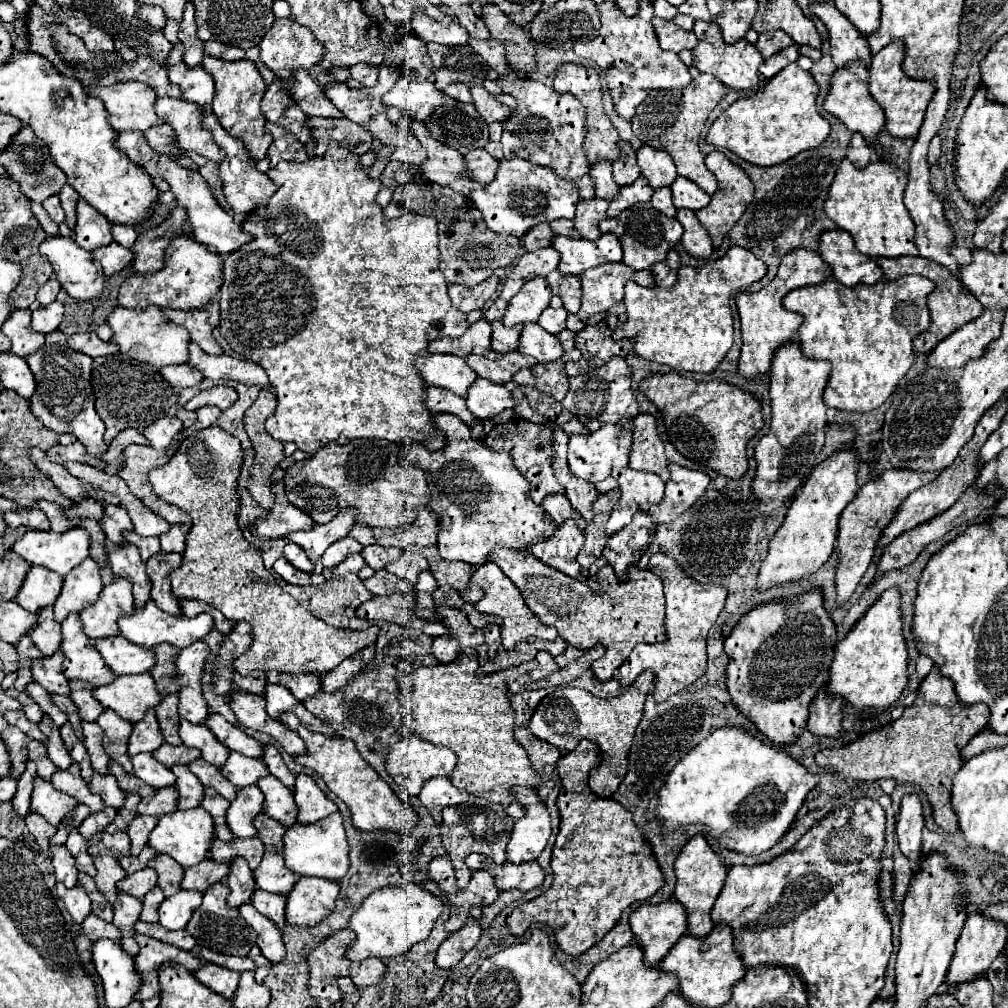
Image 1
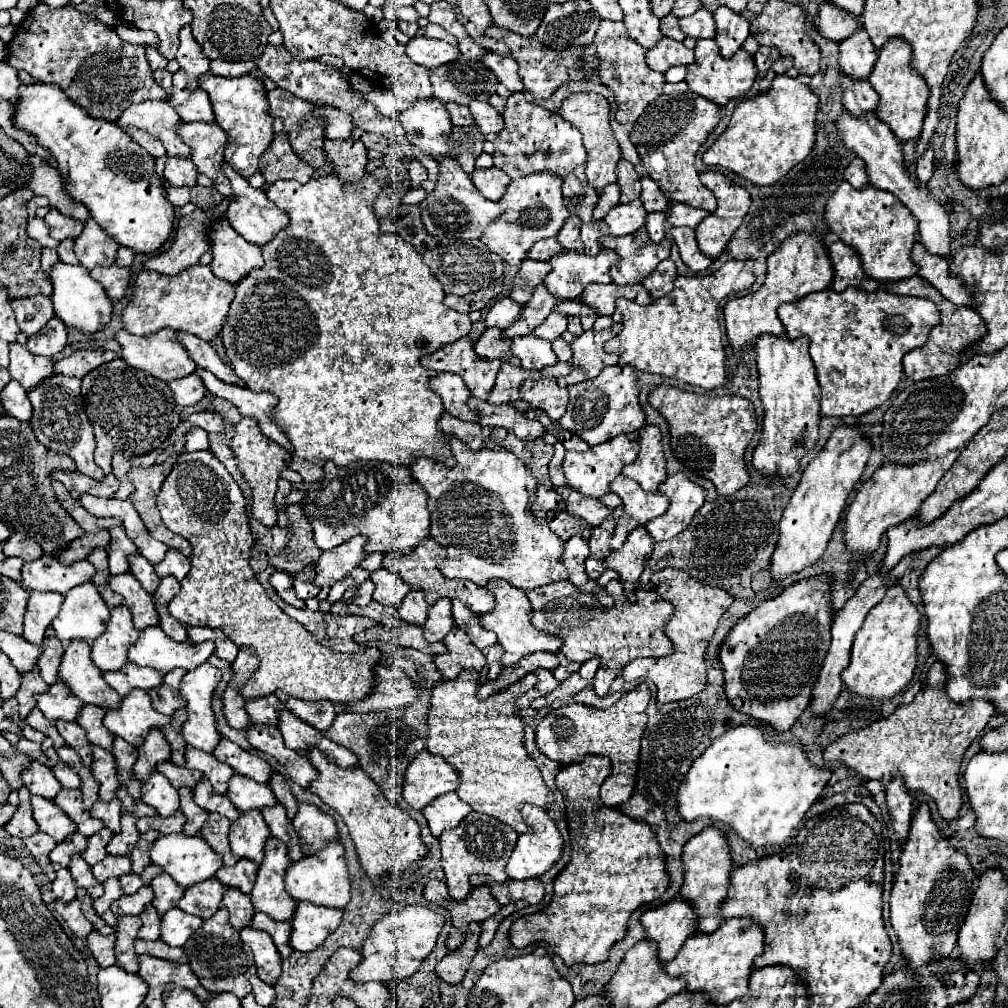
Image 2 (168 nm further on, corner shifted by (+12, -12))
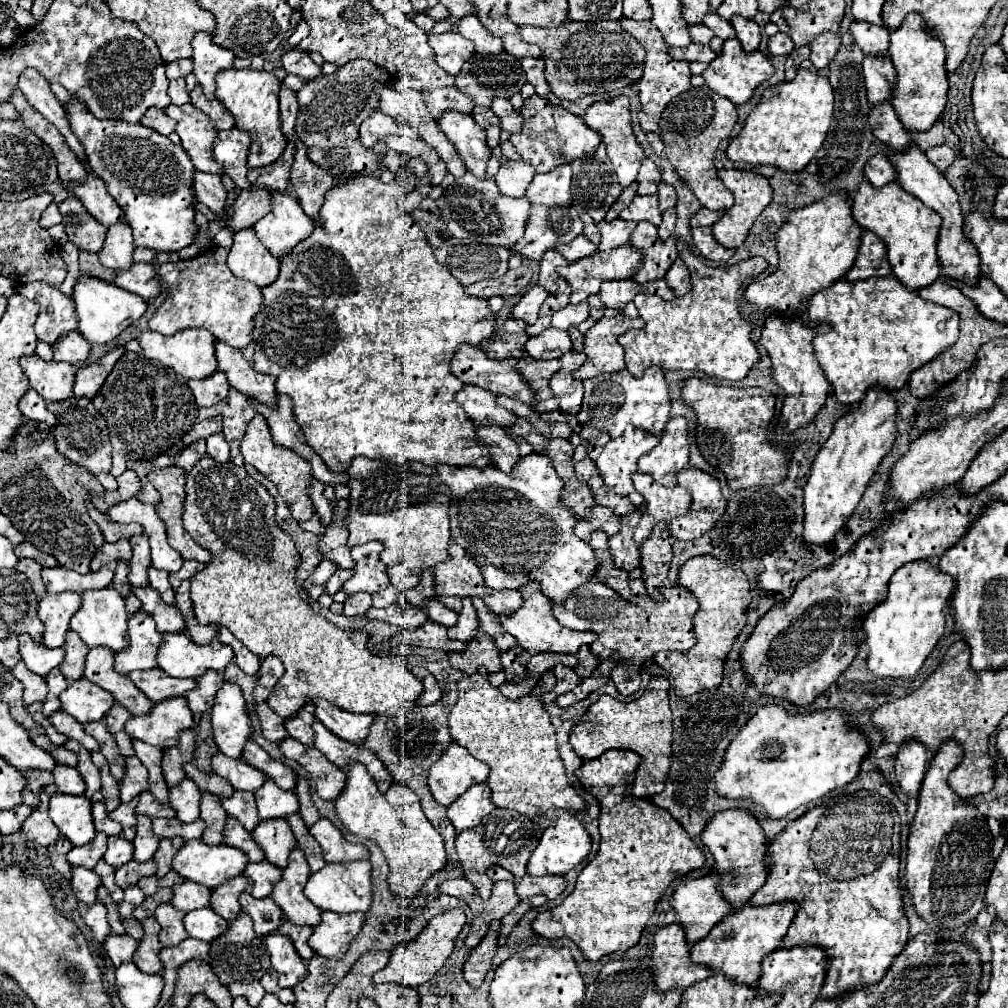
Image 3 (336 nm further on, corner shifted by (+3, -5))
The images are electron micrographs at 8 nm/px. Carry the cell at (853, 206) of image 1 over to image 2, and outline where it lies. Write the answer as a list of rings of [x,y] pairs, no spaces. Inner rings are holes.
[[[842,181],[840,189],[828,199],[826,217],[830,229],[840,237],[840,241],[860,253],[864,271],[878,283],[886,285],[918,273],[916,263],[910,259],[910,251],[918,241],[918,219],[912,217],[908,207],[892,193],[872,185],[854,189],[850,183]]]

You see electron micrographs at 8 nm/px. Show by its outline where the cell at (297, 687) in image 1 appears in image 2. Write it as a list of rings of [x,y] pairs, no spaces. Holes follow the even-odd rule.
[[[290,697],[284,701],[284,705],[288,707],[288,711],[292,711],[294,715],[304,719],[318,731],[330,729],[334,723],[334,717],[338,713],[338,705],[332,701],[330,703],[328,701],[300,701],[300,699]]]

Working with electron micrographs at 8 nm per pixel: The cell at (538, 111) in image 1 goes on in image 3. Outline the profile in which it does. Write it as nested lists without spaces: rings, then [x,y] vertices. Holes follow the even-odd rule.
[[[533,94],[527,98],[519,114],[523,116],[523,128],[519,134],[511,134],[509,142],[517,148],[521,160],[529,162],[535,172],[549,172],[561,164],[571,164],[585,154],[593,154],[593,150],[601,144],[601,136],[595,130],[589,130],[579,116],[567,112],[563,106],[549,104],[543,96]]]

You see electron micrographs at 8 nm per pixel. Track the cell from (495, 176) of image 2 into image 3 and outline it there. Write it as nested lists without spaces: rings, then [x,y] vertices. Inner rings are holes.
[[[523,160],[503,162],[499,172],[495,174],[495,182],[497,182],[501,194],[519,198],[519,196],[525,196],[525,188],[533,180],[533,176],[535,176],[535,170]]]

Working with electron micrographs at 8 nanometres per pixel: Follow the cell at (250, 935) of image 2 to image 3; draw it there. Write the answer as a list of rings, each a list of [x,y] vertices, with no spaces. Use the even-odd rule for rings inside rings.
[[[269,934],[261,938],[265,948],[271,954],[271,966],[279,974],[279,986],[281,988],[293,988],[307,972],[305,960],[293,950],[291,938],[285,938],[281,934]]]

